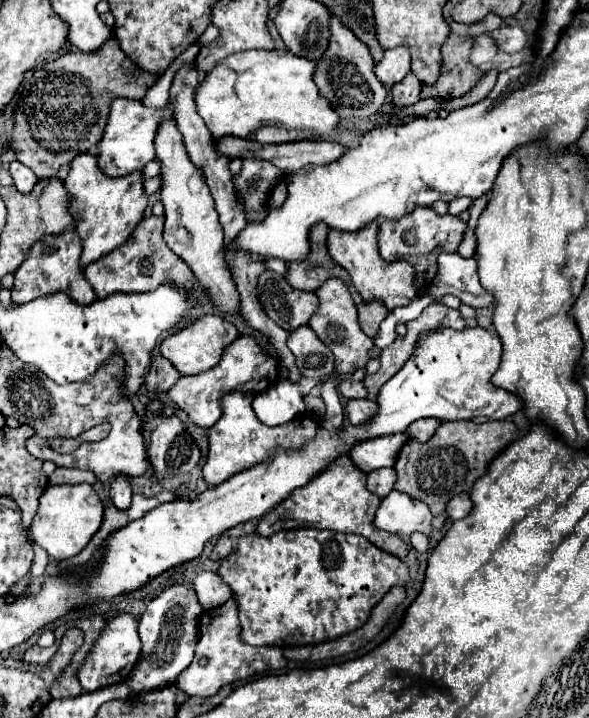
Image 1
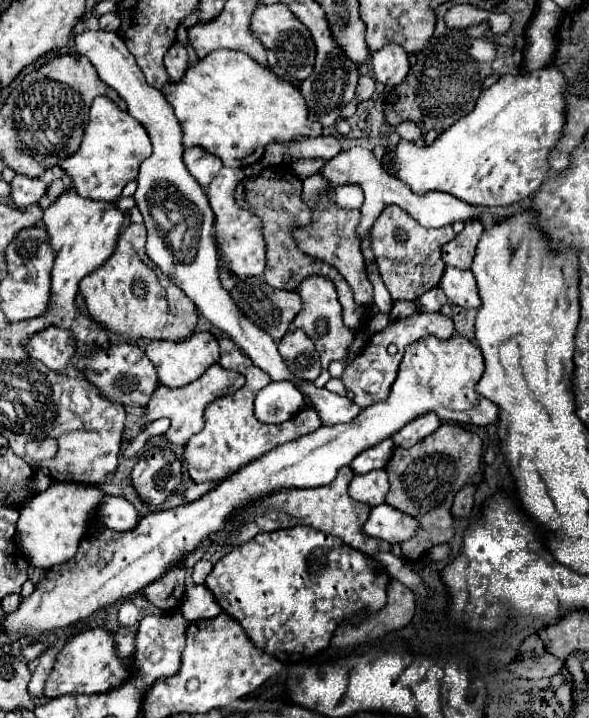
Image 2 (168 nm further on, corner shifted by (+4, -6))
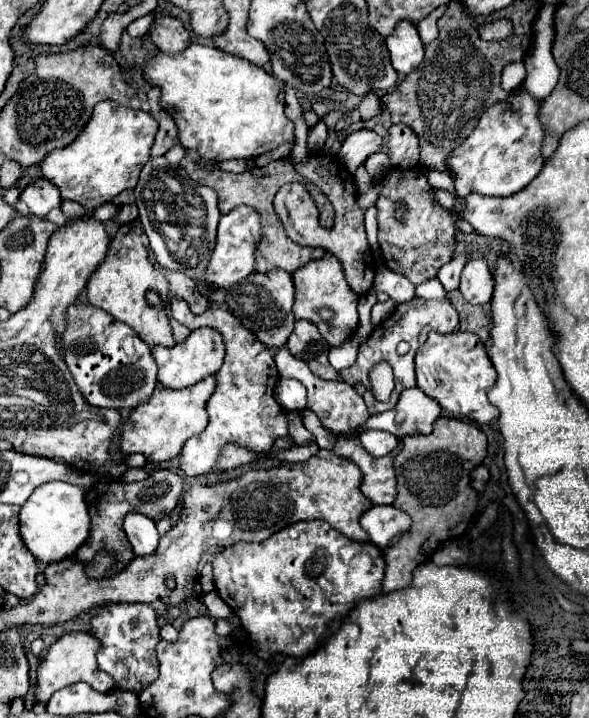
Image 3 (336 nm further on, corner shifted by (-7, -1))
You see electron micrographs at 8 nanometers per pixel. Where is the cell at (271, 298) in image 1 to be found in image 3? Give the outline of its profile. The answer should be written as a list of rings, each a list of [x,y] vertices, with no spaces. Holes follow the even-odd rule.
[[[272,270],[268,274],[254,272],[242,282],[236,282],[228,288],[226,304],[230,312],[242,320],[242,324],[256,334],[260,342],[264,342],[270,348],[280,348],[286,344],[288,336],[294,330],[294,314],[292,314],[292,302],[294,302],[294,282],[292,276],[284,270]]]

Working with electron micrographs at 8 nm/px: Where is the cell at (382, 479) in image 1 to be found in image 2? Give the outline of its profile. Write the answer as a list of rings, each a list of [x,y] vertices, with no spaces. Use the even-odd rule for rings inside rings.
[[[373,469],[365,475],[355,475],[349,483],[349,495],[355,501],[367,503],[369,507],[381,505],[385,501],[387,491],[389,491],[389,483],[385,469]]]

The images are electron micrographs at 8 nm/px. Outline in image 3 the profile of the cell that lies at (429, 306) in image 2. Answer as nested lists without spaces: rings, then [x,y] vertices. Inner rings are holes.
[[[454,258],[452,262],[444,264],[438,272],[438,280],[442,282],[444,290],[446,292],[452,292],[452,290],[458,290],[458,282],[460,282],[460,272],[466,264],[466,258]]]

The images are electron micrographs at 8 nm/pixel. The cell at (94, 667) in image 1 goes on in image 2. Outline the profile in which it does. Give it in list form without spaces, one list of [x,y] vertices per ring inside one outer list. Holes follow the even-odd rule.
[[[91,629],[91,631],[77,633],[67,641],[69,643],[65,643],[63,649],[57,653],[53,671],[45,681],[45,689],[43,689],[45,697],[59,697],[67,693],[83,693],[83,695],[105,693],[127,681],[129,673],[125,671],[123,661],[117,659],[113,651],[113,635],[109,631]]]

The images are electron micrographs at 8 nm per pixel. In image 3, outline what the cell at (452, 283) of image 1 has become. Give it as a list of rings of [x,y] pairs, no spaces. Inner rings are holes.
[[[470,260],[462,270],[460,292],[470,304],[486,304],[492,298],[492,270],[484,260]]]

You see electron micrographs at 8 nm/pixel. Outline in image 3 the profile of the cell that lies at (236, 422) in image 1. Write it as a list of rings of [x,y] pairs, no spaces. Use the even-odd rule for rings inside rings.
[[[176,298],[172,300],[170,310],[172,310],[172,318],[188,326],[190,330],[196,330],[200,326],[218,330],[226,344],[226,358],[222,368],[218,370],[218,384],[206,404],[210,422],[202,434],[190,438],[184,444],[180,452],[182,472],[186,476],[208,474],[218,462],[218,456],[224,444],[236,444],[252,452],[270,450],[276,438],[288,434],[288,422],[290,422],[288,412],[284,412],[284,408],[274,398],[278,372],[276,372],[272,352],[260,340],[256,340],[254,334],[246,330],[242,322],[234,314],[230,314],[226,308],[214,306],[214,308],[208,308],[204,314],[196,316],[190,312],[184,300]]]

